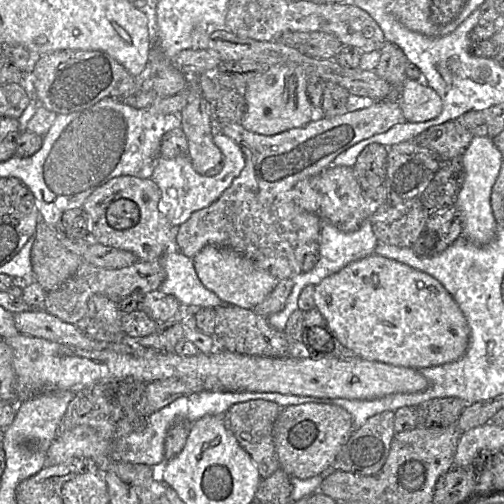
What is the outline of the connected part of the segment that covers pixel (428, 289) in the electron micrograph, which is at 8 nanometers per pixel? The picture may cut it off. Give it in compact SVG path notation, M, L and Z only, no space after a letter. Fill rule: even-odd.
M377 254L353 261L324 278L315 286L314 302L339 342L365 360L423 369L459 360L469 345L468 322L438 280L407 264Z

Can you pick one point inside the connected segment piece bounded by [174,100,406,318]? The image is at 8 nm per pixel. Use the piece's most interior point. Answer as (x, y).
(256, 216)

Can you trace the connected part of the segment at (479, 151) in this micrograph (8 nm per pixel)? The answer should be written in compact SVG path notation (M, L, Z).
M474 136L461 158L464 177L454 206L462 217L462 236L475 245L486 245L494 239L498 228L492 212L490 198L492 187L501 169L502 155L491 138Z

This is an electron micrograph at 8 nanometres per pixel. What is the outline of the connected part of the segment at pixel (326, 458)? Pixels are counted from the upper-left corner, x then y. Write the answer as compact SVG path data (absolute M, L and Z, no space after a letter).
M305 403L282 408L273 426L273 440L280 469L290 478L325 475L353 432L351 414L333 404Z

